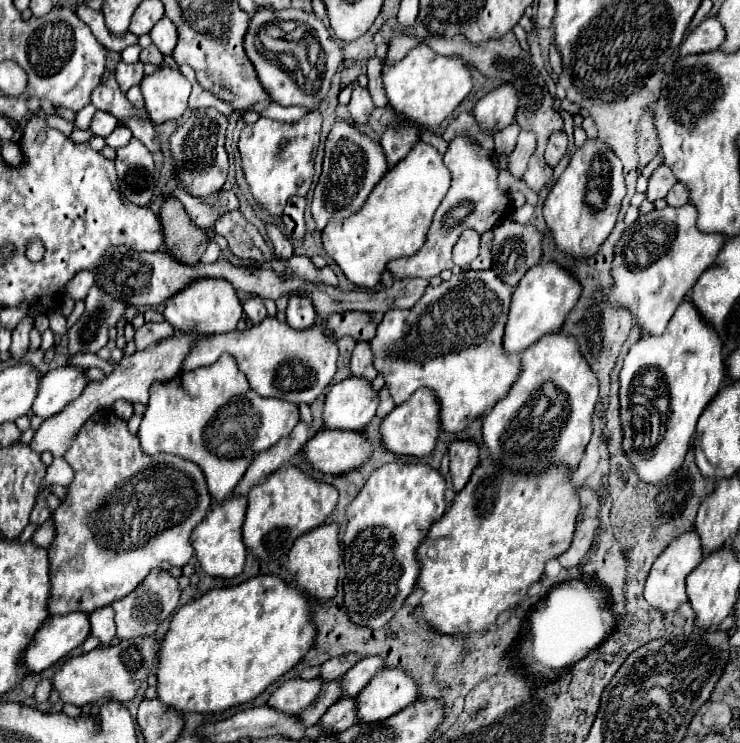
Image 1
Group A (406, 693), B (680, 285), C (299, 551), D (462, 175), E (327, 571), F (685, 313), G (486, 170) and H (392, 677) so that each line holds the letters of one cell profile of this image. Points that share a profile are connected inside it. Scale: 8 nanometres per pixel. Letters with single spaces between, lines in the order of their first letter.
A H
B
C E
D G
F

